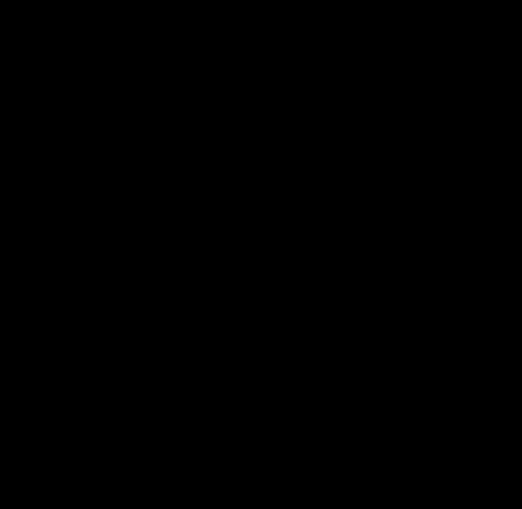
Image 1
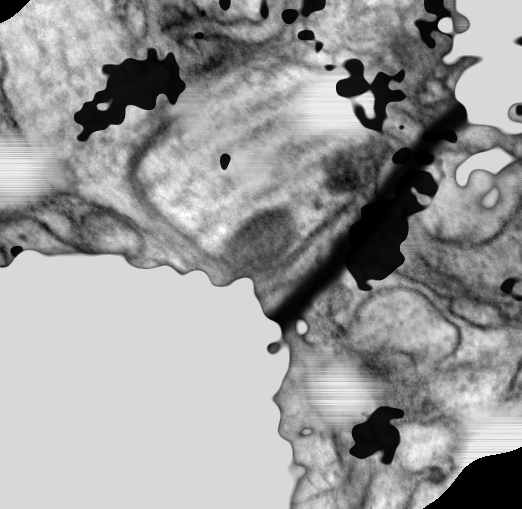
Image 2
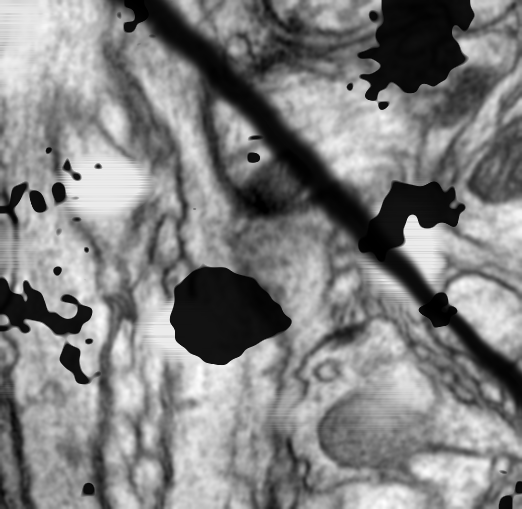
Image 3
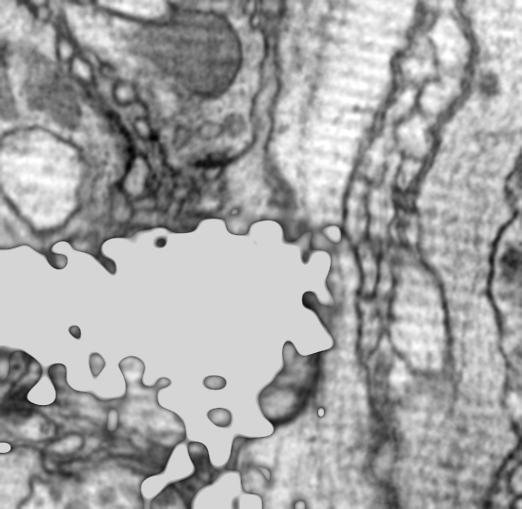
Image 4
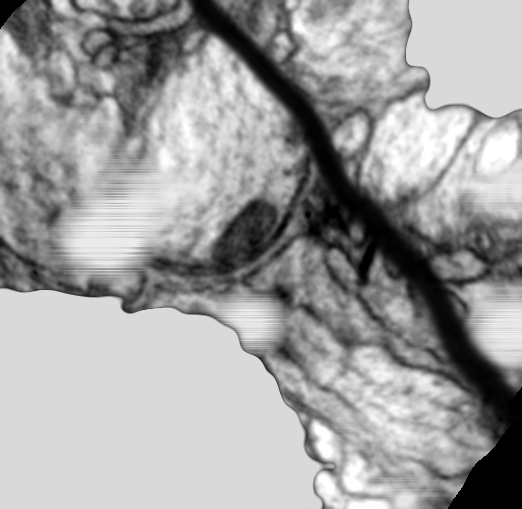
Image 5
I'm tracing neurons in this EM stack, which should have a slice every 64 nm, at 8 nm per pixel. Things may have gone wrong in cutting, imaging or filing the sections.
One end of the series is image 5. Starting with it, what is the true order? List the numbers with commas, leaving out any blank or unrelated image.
5, 2, 3, 4

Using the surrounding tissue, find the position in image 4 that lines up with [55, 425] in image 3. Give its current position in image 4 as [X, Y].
[495, 112]

